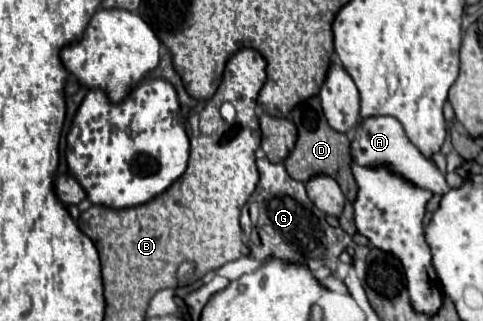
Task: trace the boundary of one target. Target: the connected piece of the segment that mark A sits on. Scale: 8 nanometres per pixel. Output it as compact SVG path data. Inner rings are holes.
M376 115L370 119L360 119L350 133L350 155L352 161L362 167L390 167L394 175L402 175L402 179L406 179L408 183L414 183L416 187L428 189L432 193L444 195L450 189L436 163L432 159L426 159L422 151L418 151L418 147L408 141L400 121L394 117Z

